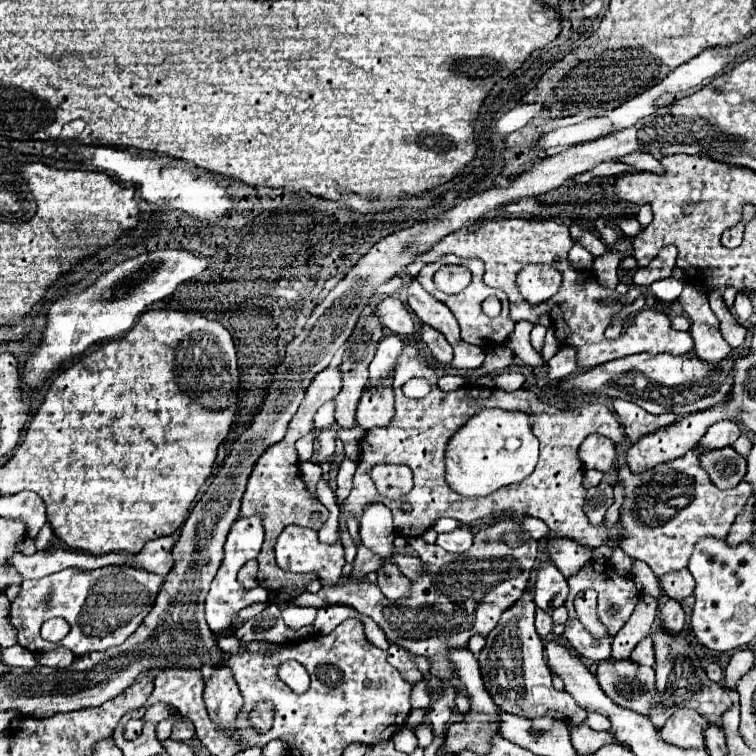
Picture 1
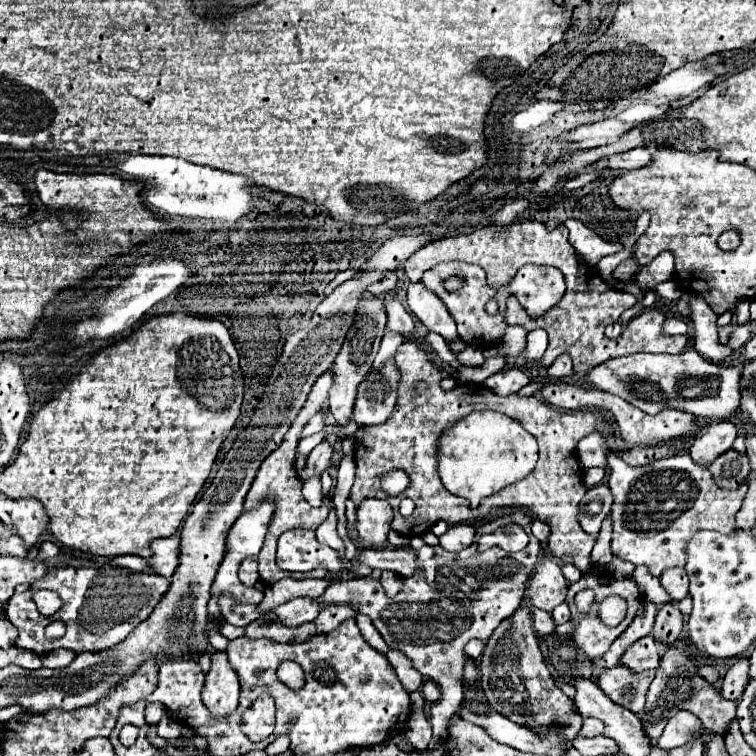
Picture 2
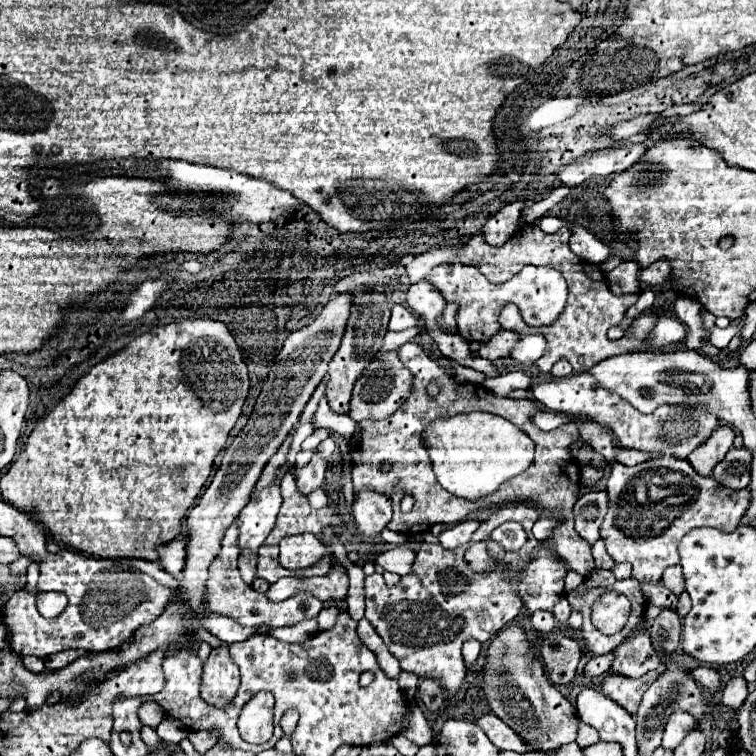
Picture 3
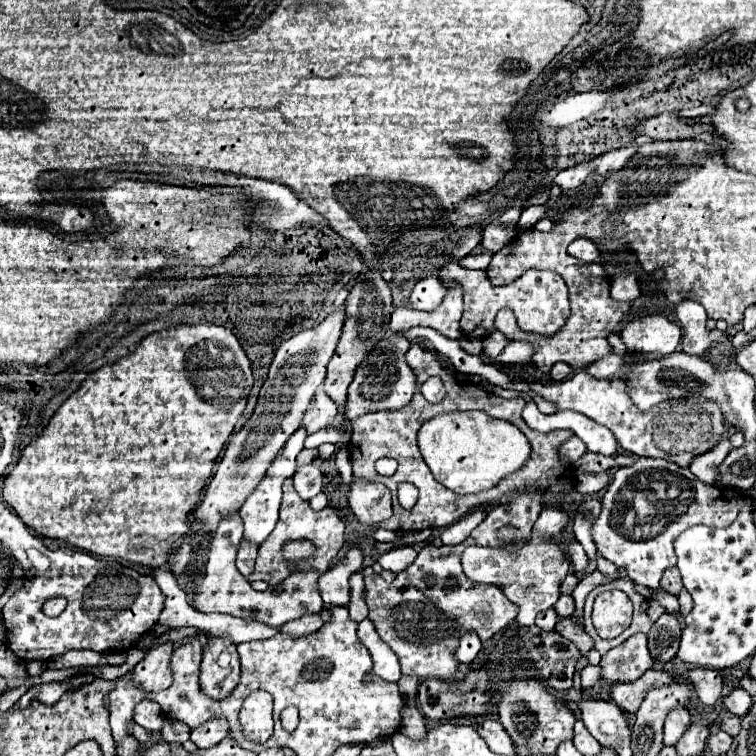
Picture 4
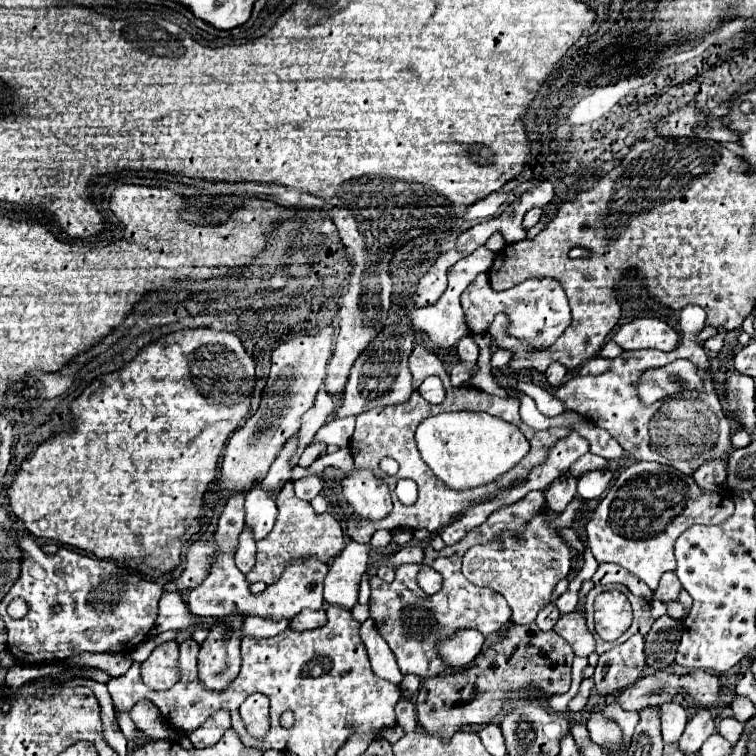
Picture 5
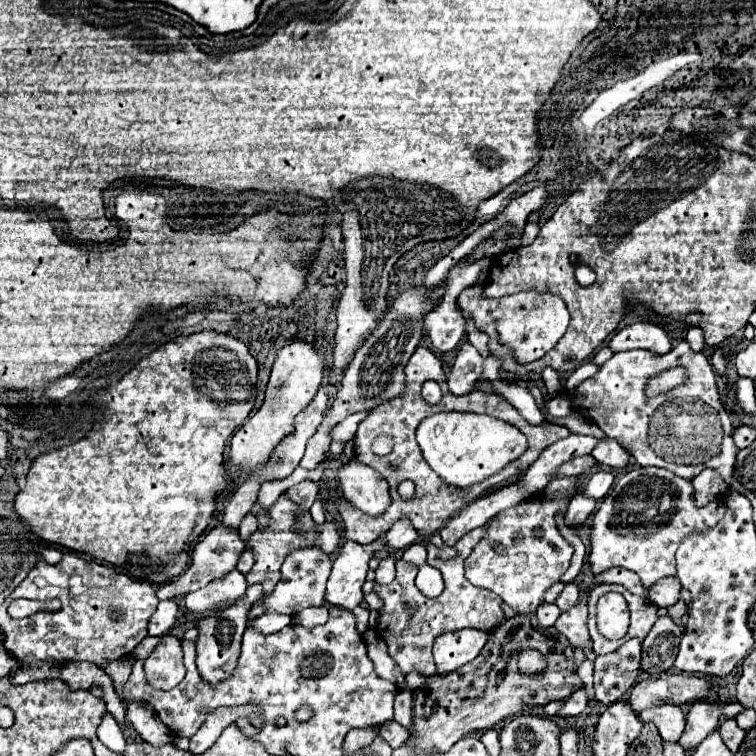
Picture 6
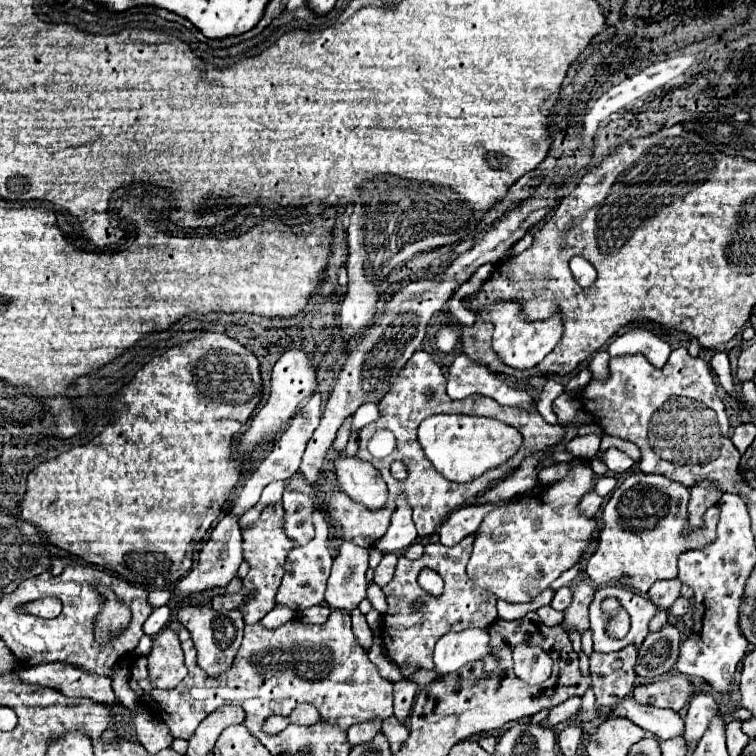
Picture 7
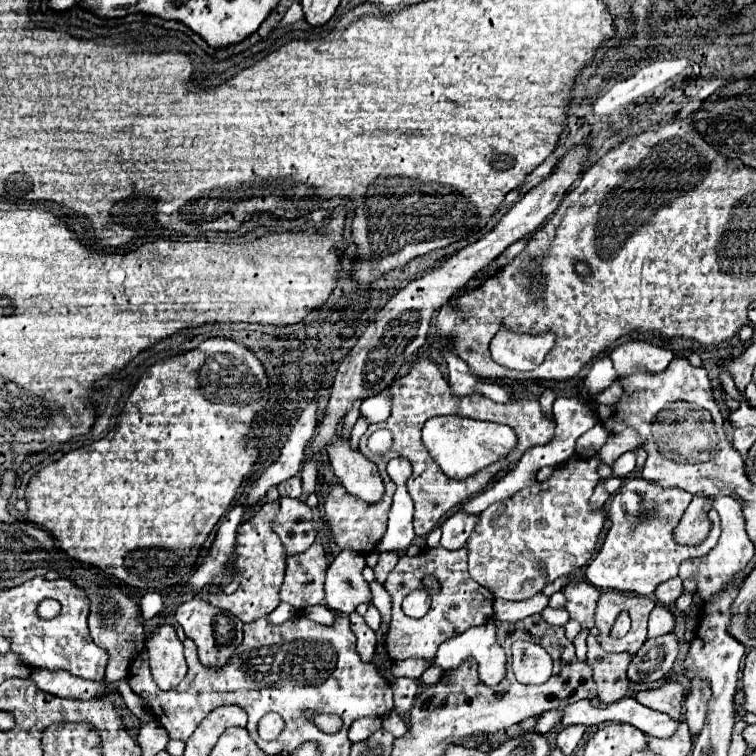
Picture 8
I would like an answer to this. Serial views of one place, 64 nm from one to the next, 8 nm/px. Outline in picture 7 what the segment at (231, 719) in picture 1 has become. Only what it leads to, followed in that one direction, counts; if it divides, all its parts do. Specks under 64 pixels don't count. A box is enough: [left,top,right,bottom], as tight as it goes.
[176,606,244,676]

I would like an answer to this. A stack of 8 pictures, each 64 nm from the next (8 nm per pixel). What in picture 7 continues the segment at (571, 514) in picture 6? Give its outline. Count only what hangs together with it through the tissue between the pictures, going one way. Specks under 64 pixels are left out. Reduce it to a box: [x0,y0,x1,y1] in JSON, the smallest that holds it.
[580,490,604,516]

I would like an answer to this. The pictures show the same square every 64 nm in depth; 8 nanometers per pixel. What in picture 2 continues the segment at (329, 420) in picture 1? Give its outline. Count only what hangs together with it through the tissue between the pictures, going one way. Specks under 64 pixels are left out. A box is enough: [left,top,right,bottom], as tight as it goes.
[300,412,326,440]

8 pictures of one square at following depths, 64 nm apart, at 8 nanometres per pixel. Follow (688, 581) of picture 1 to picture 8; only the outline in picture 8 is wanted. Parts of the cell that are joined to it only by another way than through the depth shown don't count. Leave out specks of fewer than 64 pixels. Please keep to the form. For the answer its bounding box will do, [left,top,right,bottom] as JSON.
[654,578,682,604]

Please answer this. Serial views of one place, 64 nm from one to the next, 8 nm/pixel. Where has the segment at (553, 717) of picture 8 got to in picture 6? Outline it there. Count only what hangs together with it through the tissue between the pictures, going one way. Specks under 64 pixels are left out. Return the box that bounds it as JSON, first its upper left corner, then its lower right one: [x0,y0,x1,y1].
[556,688,588,718]

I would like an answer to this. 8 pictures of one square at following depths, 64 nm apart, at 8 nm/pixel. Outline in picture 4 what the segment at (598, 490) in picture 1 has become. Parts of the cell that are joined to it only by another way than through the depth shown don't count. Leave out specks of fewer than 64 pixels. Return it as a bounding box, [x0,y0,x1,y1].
[572,498,600,574]

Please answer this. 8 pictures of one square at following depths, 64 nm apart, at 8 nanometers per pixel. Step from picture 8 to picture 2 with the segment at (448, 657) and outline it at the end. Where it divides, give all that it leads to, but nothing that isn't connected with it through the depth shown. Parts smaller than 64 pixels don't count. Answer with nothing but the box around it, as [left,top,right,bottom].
[464,640,484,660]

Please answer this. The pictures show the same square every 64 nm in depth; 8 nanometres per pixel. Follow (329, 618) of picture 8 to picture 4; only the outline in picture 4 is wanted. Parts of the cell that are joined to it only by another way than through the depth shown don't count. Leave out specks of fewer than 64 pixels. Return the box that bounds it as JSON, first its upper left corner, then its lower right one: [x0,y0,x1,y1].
[282,614,322,636]

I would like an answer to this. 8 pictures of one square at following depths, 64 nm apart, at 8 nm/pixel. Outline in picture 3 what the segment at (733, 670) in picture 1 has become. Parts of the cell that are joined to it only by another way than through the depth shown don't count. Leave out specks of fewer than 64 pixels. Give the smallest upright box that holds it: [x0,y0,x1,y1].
[722,674,748,712]

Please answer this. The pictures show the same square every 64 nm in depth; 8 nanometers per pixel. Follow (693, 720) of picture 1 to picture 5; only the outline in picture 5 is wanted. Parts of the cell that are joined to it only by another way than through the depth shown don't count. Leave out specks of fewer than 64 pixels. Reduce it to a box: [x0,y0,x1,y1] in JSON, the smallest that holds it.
[660,702,688,744]

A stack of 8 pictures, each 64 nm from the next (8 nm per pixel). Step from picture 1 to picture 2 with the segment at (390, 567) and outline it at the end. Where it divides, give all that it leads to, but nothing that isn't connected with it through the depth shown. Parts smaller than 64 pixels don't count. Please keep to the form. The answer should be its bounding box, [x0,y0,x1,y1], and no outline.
[382,572,404,596]

